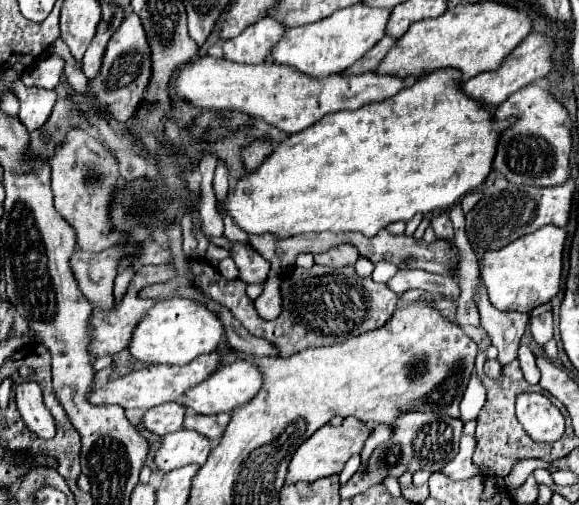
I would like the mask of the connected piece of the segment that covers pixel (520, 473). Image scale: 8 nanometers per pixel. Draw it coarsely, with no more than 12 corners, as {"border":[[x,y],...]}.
{"border":[[539,458],[515,462],[511,474],[505,476],[509,488],[525,482],[535,468],[545,468]]}

